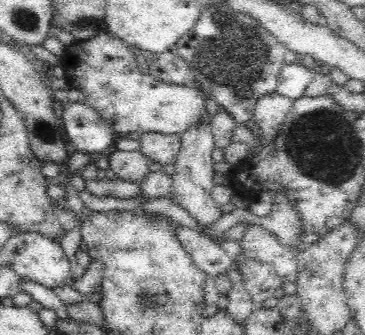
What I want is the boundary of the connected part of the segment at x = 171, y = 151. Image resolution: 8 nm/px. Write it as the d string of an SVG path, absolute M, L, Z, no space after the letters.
M144 133L139 139L139 150L151 161L162 165L174 165L181 148L179 135Z

